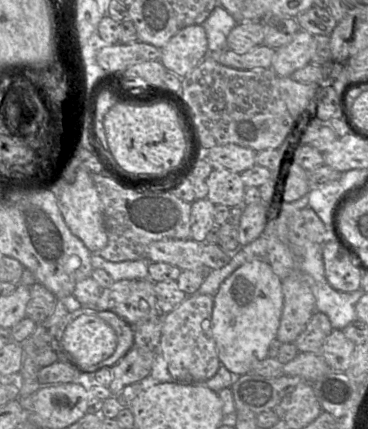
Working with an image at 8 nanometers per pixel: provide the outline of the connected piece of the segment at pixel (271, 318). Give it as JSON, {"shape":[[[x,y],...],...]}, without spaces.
{"shape":[[[259,260],[249,261],[222,282],[213,299],[212,334],[221,365],[235,376],[247,374],[267,357],[270,344],[277,338],[283,309],[282,279],[274,273],[268,263]]]}

